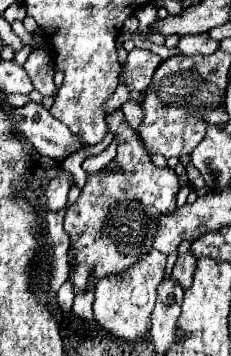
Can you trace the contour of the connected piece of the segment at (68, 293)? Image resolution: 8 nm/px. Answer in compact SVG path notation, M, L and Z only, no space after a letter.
M66 281L66 283L60 287L60 291L58 291L56 299L58 299L58 305L60 305L60 309L62 309L62 311L66 311L66 313L70 313L70 311L72 311L74 289L72 289L72 283L70 283L70 281Z

